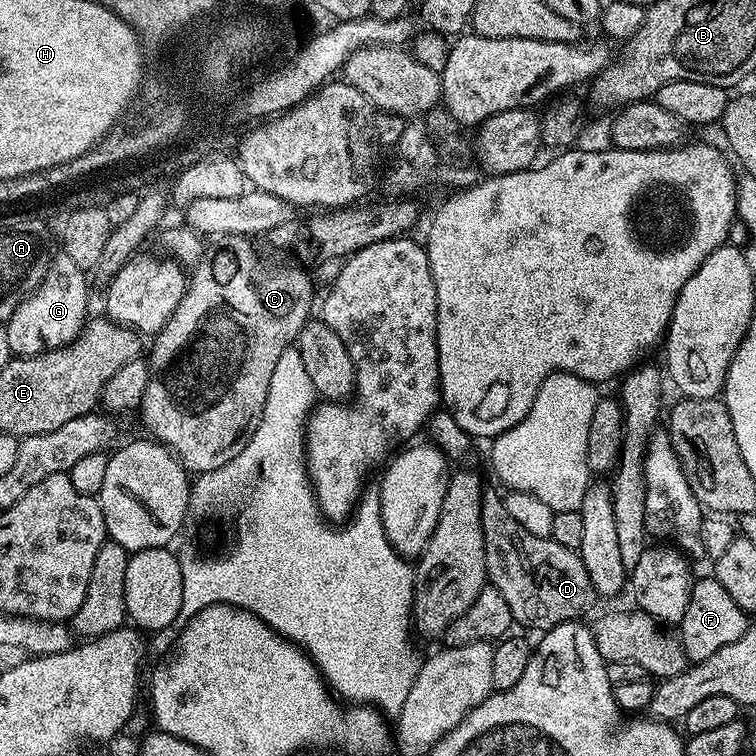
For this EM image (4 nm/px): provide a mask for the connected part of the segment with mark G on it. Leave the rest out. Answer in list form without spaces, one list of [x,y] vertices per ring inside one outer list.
[[[60,254],[53,259],[48,276],[17,306],[6,322],[6,338],[13,357],[40,356],[56,348],[65,348],[79,336],[90,316],[88,280],[84,276],[87,276],[85,269],[74,266],[68,256]]]

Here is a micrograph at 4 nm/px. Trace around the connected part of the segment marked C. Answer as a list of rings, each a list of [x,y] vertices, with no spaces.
[[[230,236],[223,241],[224,244],[216,253],[205,255],[199,264],[191,269],[190,279],[187,281],[182,302],[174,310],[174,314],[162,326],[162,330],[155,333],[152,344],[152,356],[150,355],[150,372],[146,394],[142,394],[142,402],[138,409],[140,420],[149,437],[166,445],[180,460],[180,463],[188,469],[189,473],[199,474],[218,470],[218,466],[226,466],[230,458],[234,458],[250,442],[254,430],[258,430],[258,422],[262,418],[262,410],[266,406],[266,394],[270,391],[270,378],[274,375],[274,366],[278,363],[278,357],[282,350],[293,347],[297,343],[297,336],[303,330],[305,324],[313,315],[312,312],[312,280],[307,276],[305,269],[296,268],[271,268],[260,261],[256,253],[253,241],[246,236]]]

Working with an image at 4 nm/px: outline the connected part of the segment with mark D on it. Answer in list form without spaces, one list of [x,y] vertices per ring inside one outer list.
[[[492,486],[485,487],[484,497],[482,498],[482,542],[484,543],[484,549],[486,550],[486,570],[488,571],[488,580],[490,581],[491,587],[496,588],[498,590],[498,594],[502,594],[502,598],[506,598],[506,606],[510,606],[510,614],[517,625],[525,624],[528,628],[547,630],[554,626],[558,626],[567,620],[575,620],[583,617],[583,612],[591,606],[592,600],[594,601],[590,574],[586,574],[586,566],[582,562],[579,551],[575,548],[558,546],[558,542],[554,542],[551,536],[539,537],[537,535],[530,534],[525,527],[520,526],[518,522],[516,522],[514,518],[507,513],[507,508],[504,505],[501,493],[496,493],[495,490],[492,489]]]

